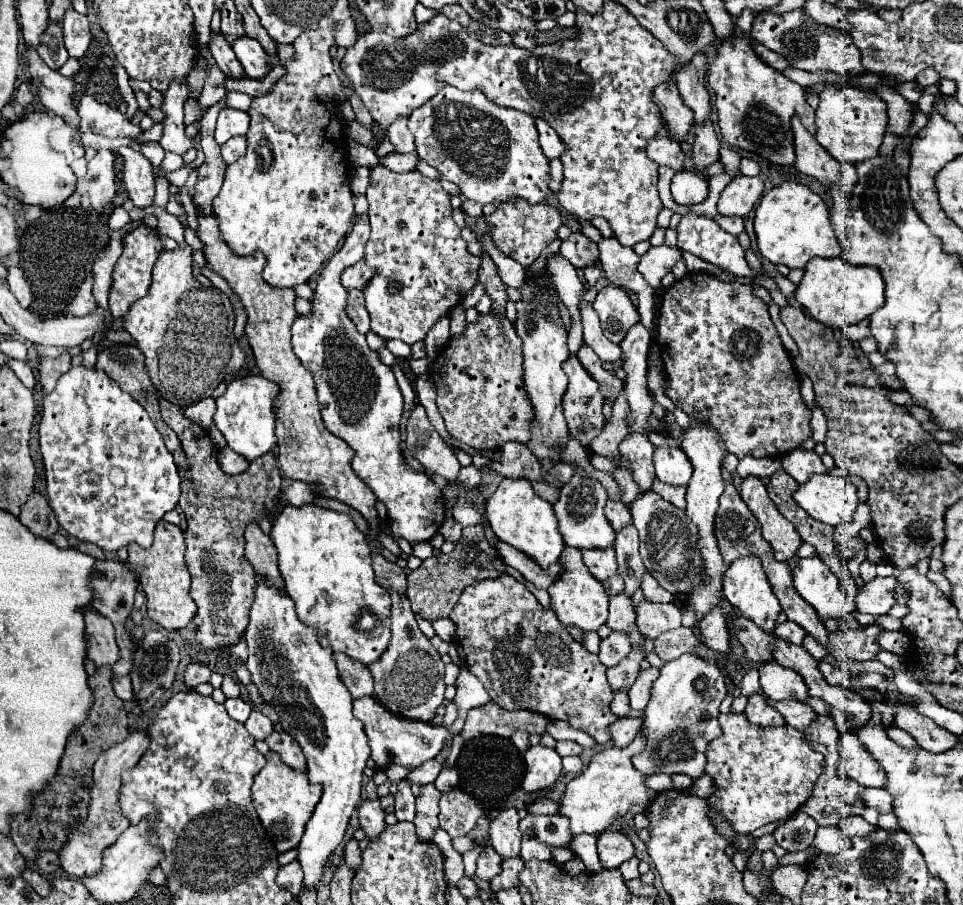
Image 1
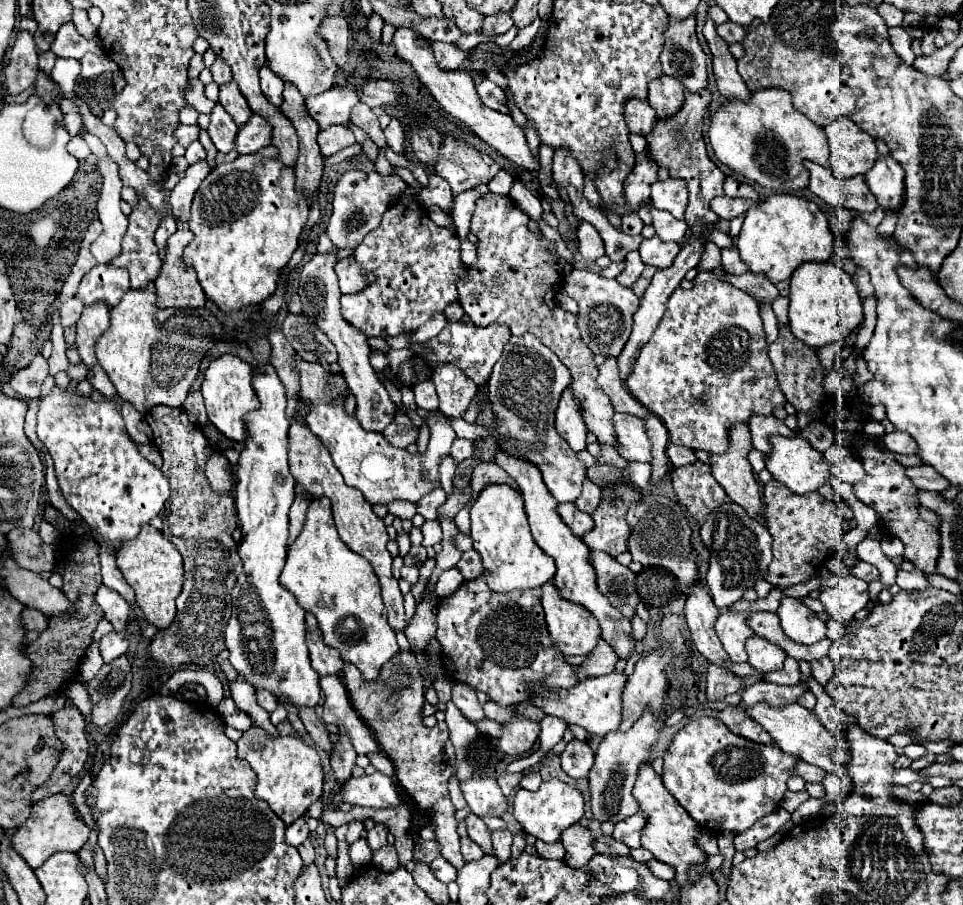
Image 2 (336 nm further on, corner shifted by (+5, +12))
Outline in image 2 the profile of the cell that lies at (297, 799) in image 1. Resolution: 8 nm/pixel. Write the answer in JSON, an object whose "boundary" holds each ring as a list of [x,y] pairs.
{"boundary":[[[248,729],[238,741],[238,757],[246,759],[256,773],[256,797],[266,801],[270,809],[286,823],[292,825],[302,817],[308,807],[322,795],[324,773],[320,757],[314,747],[306,745],[298,737],[268,737],[262,729]]]}

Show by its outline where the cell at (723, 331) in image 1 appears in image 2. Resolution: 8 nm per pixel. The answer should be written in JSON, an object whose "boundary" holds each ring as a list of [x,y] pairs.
{"boundary":[[[700,271],[692,289],[678,287],[670,295],[656,333],[642,347],[630,373],[630,393],[662,419],[672,443],[718,455],[728,451],[728,435],[736,423],[748,425],[752,415],[772,415],[774,407],[788,403],[768,357],[768,343],[756,299],[720,281],[710,271]]]}

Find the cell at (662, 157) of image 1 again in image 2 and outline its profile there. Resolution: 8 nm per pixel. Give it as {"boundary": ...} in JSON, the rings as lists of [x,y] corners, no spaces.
{"boundary":[[[630,99],[624,105],[624,117],[626,117],[630,133],[644,135],[644,137],[652,133],[652,127],[658,121],[656,111],[652,111],[652,107],[648,107],[648,101],[640,101],[640,99]]]}

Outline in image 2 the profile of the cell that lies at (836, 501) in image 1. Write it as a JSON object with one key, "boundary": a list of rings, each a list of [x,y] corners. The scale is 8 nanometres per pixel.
{"boundary":[[[772,437],[772,453],[768,455],[768,463],[766,463],[766,469],[774,475],[776,481],[784,483],[792,493],[796,495],[808,495],[812,491],[818,491],[820,485],[824,483],[830,483],[830,463],[824,459],[824,455],[816,449],[810,447],[808,441],[804,441],[802,437]]]}

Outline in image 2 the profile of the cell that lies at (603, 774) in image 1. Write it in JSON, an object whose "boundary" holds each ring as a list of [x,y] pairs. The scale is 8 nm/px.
{"boundary":[[[560,779],[544,781],[538,791],[518,789],[514,797],[514,817],[520,821],[522,829],[528,835],[534,835],[536,839],[542,839],[546,843],[558,841],[562,831],[578,823],[582,815],[584,815],[584,795],[574,785],[564,783]]]}

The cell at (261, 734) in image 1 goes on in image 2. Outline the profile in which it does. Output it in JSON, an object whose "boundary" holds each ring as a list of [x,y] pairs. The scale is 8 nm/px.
{"boundary":[[[256,691],[256,701],[260,703],[260,707],[264,707],[268,713],[272,713],[276,707],[278,707],[278,701],[274,699],[274,695],[272,693],[268,693],[268,691]]]}

